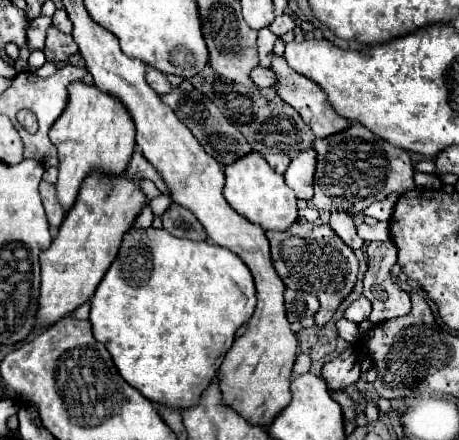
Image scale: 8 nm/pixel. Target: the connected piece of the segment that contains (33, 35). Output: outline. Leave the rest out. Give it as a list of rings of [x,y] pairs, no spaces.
[[[37,16],[35,20],[31,20],[31,24],[27,28],[29,50],[43,50],[45,48],[47,28],[51,28],[51,18],[49,16]]]

